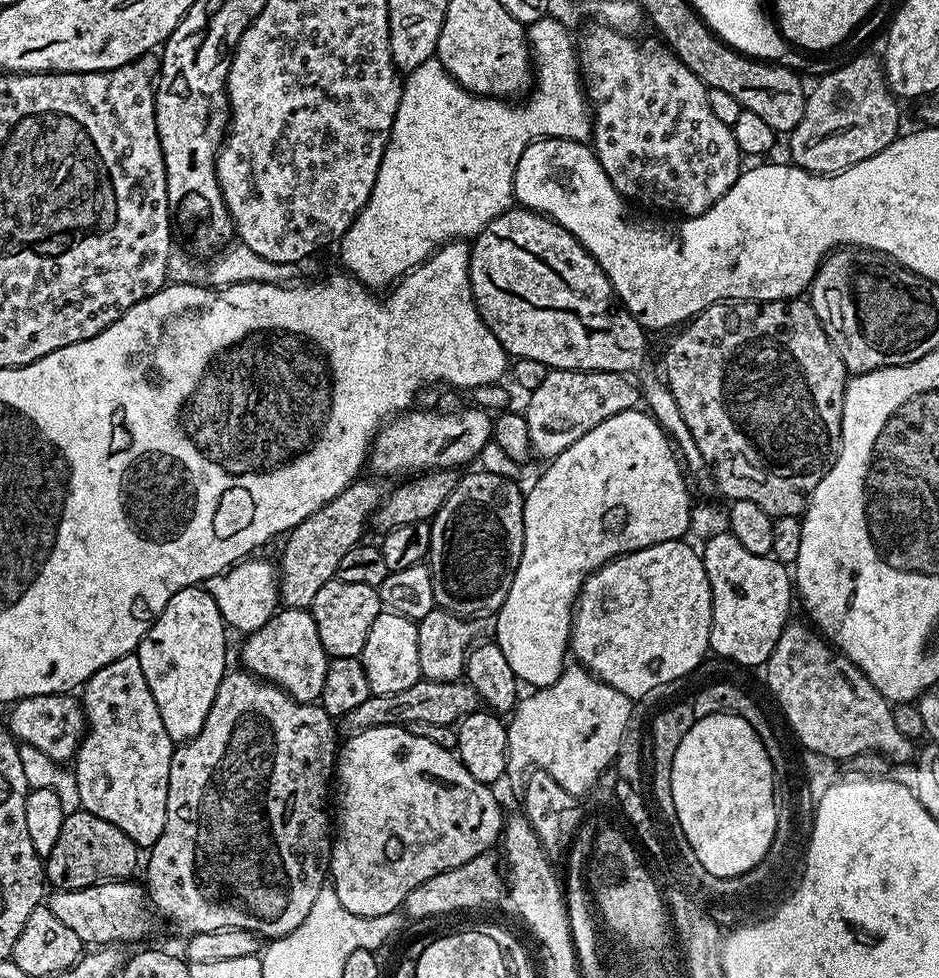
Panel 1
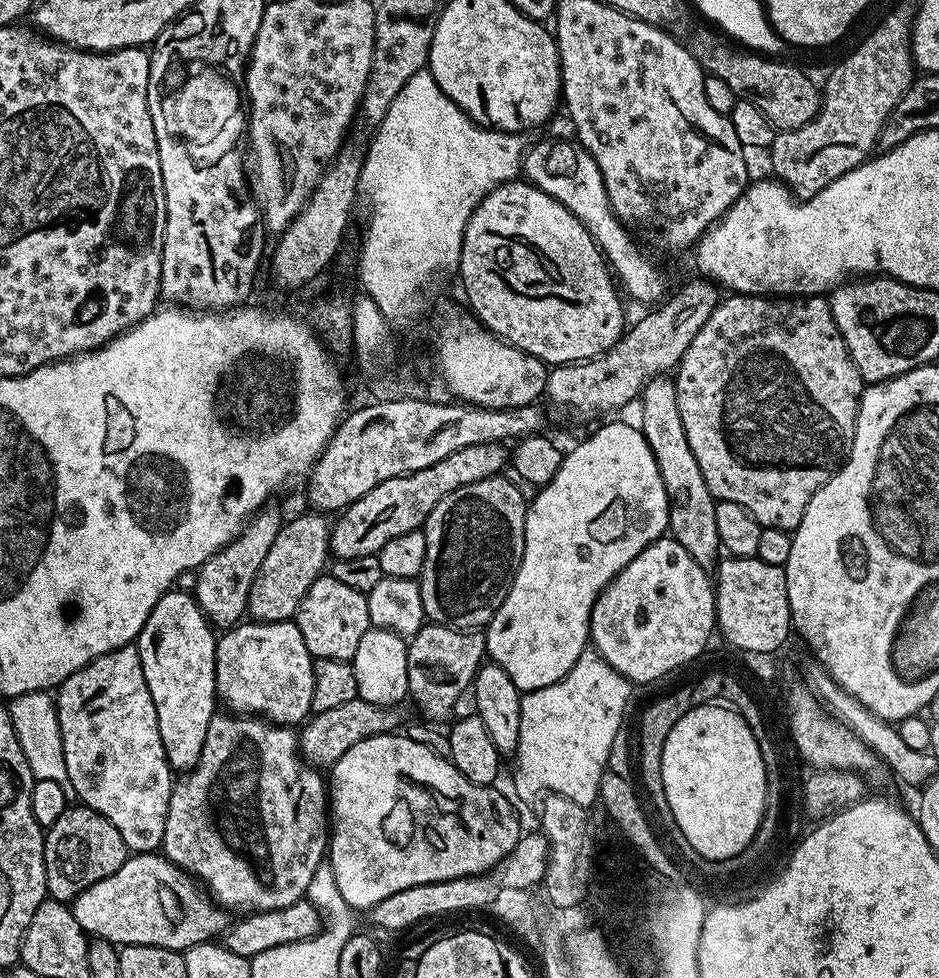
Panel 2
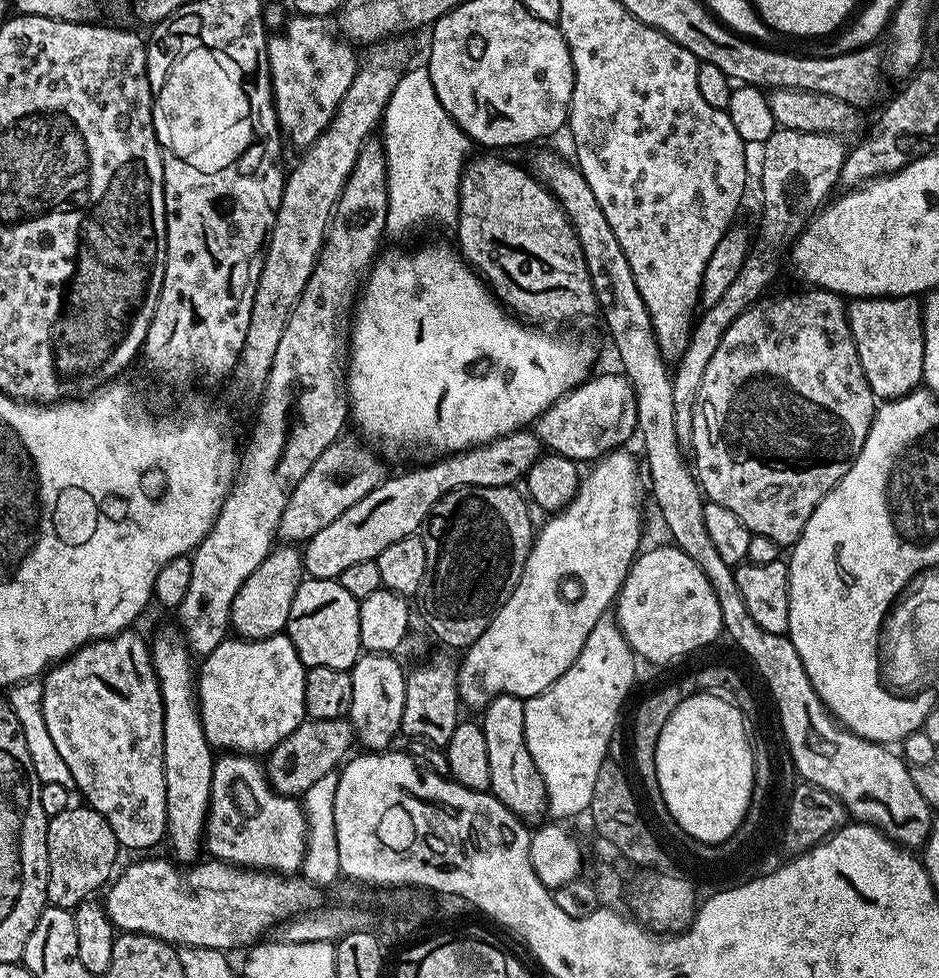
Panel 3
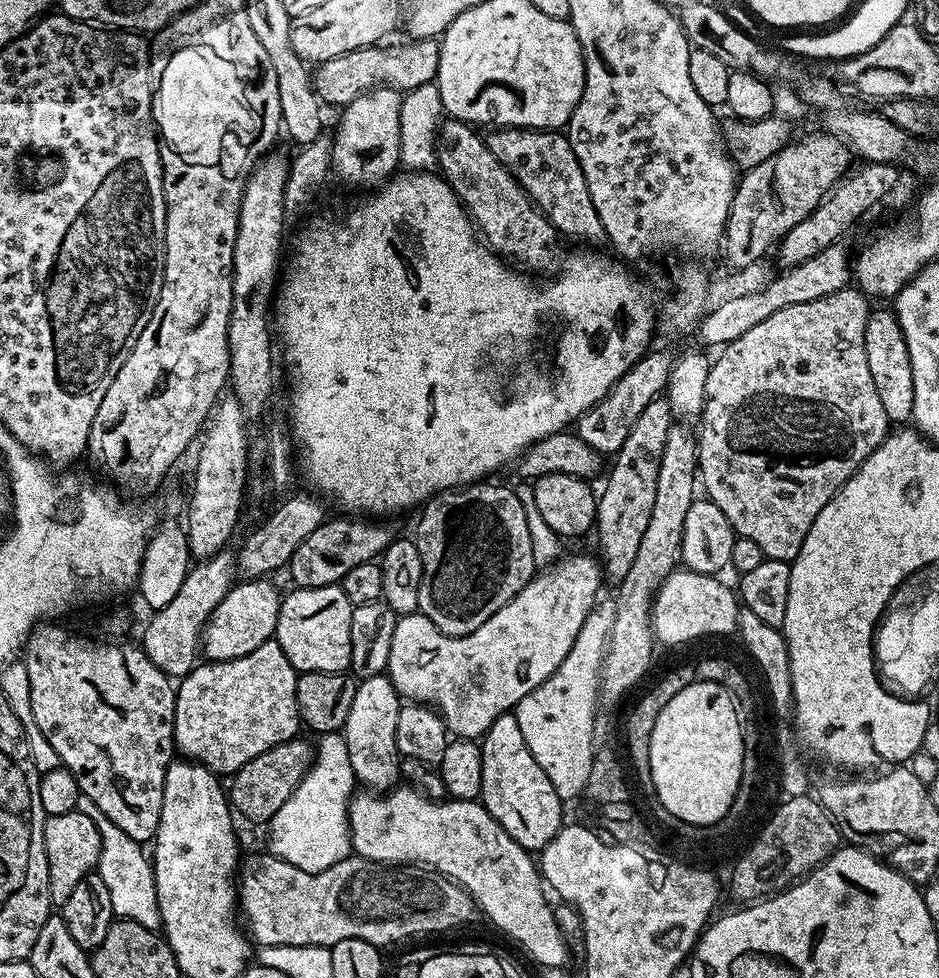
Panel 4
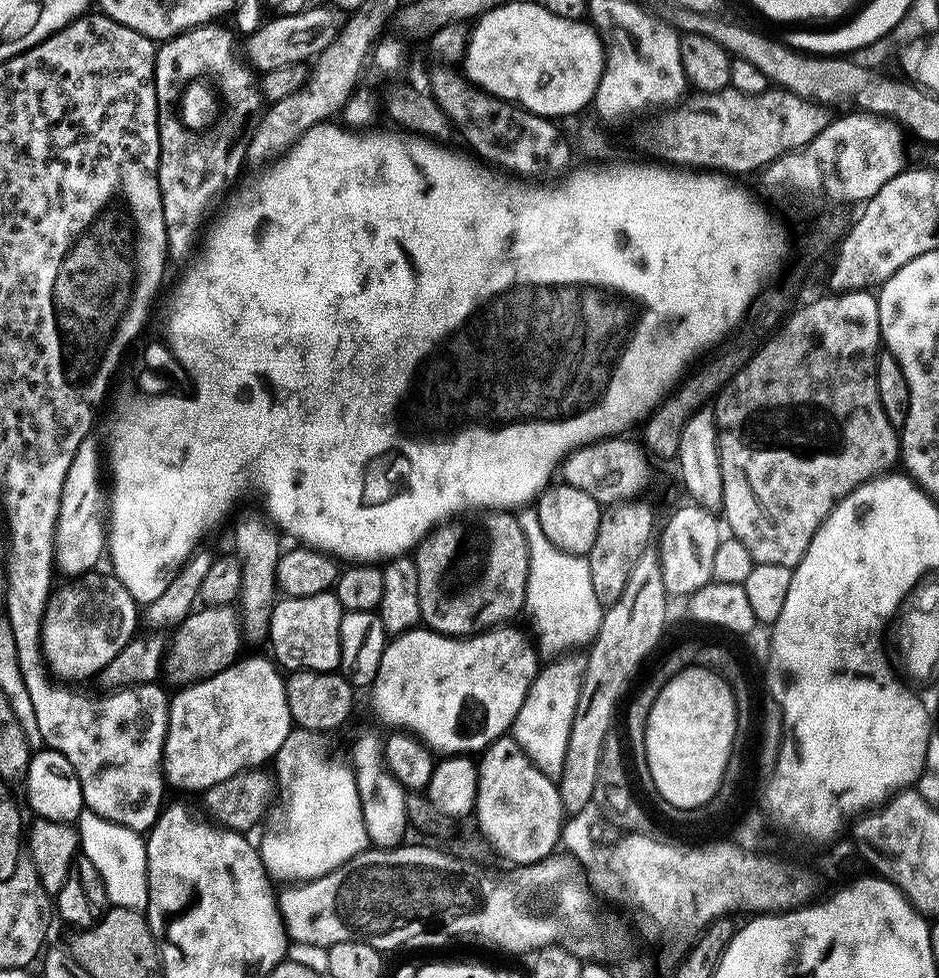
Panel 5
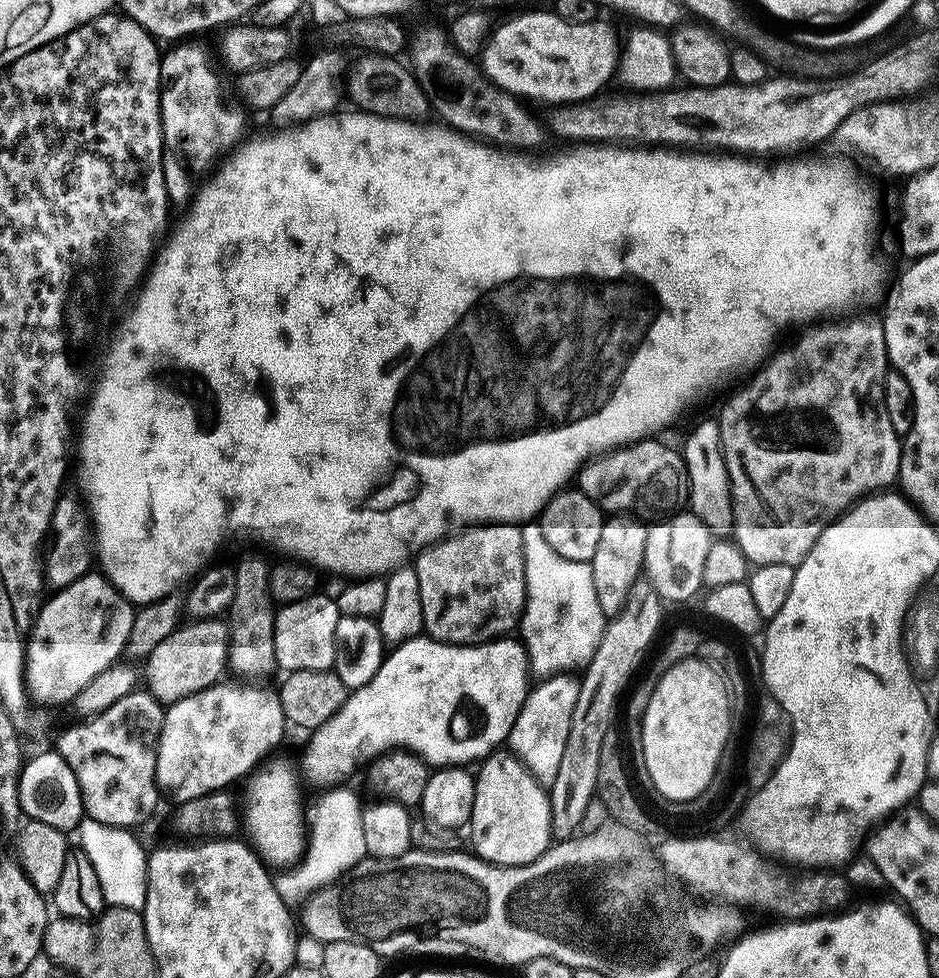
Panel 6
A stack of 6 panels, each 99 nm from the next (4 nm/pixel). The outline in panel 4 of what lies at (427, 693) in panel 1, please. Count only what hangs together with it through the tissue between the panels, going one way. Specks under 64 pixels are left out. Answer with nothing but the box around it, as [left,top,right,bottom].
[226,738,313,822]

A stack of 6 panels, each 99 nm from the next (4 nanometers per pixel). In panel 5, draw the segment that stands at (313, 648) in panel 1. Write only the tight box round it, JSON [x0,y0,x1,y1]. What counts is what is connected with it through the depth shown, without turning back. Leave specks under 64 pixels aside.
[164,655,292,794]

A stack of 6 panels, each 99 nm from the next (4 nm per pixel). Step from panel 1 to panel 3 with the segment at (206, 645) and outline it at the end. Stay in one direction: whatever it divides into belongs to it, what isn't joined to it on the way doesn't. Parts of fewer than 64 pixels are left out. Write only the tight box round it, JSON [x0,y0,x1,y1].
[150,627,214,866]

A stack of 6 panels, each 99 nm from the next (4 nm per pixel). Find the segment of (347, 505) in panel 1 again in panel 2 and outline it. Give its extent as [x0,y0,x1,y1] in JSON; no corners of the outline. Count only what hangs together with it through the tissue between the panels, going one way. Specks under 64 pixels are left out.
[247,510,332,624]

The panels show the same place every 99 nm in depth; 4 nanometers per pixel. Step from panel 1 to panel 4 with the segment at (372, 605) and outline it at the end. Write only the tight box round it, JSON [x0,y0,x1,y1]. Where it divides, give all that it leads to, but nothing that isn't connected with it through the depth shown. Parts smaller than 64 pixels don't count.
[275,584,354,673]

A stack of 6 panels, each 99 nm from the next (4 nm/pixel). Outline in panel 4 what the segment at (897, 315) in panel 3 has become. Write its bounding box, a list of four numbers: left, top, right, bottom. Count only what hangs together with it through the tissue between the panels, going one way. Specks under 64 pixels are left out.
[866,311,914,426]

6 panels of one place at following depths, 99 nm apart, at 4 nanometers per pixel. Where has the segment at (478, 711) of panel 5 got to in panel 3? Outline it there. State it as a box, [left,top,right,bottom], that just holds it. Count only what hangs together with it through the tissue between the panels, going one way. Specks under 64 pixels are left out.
[458,450,644,710]

